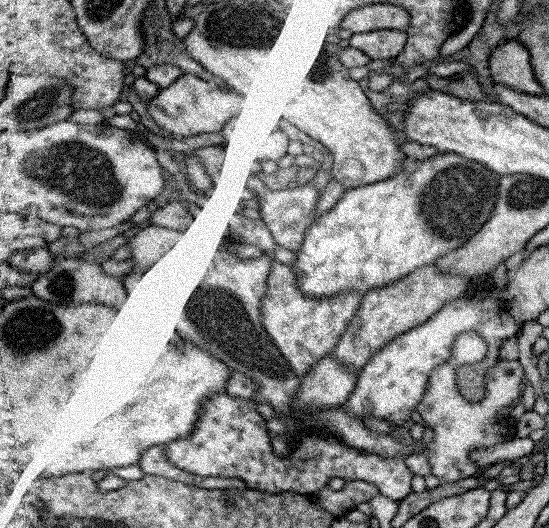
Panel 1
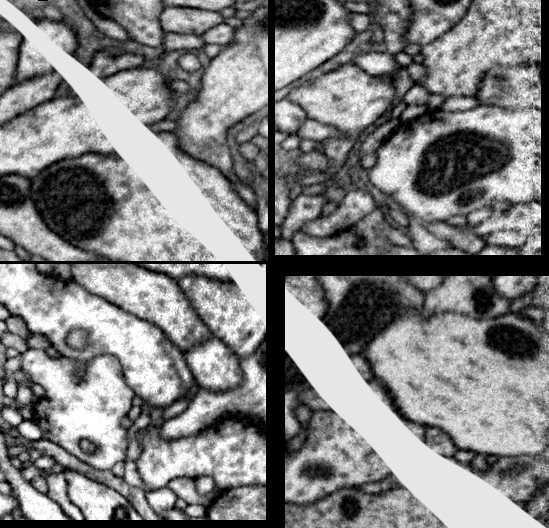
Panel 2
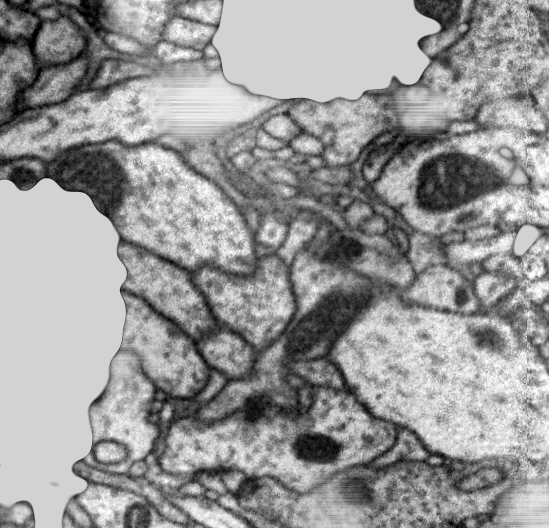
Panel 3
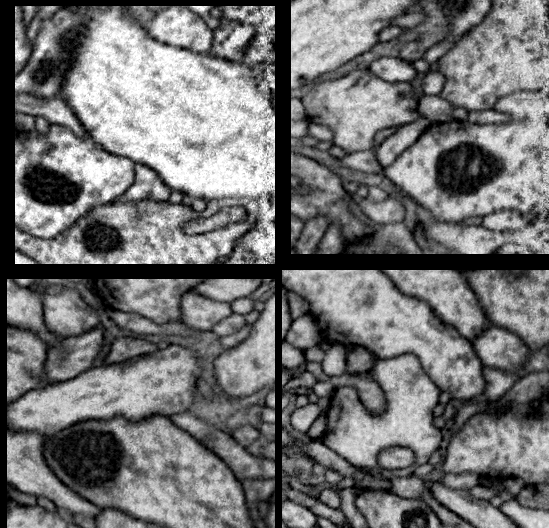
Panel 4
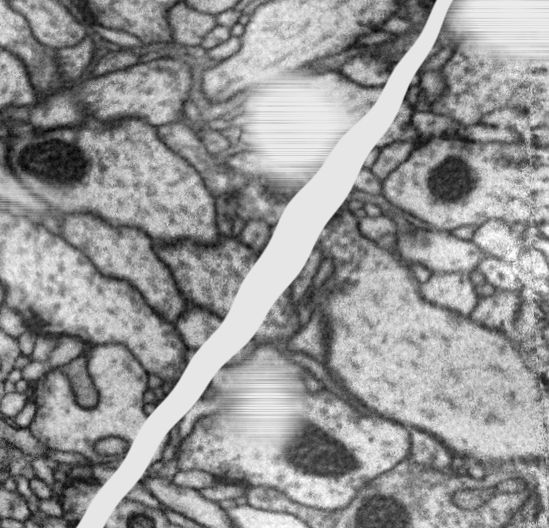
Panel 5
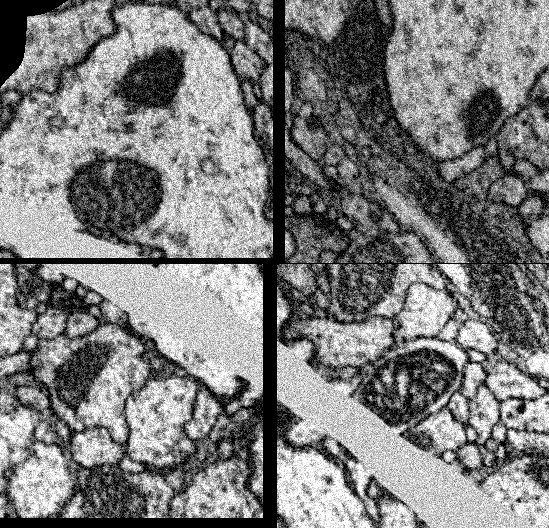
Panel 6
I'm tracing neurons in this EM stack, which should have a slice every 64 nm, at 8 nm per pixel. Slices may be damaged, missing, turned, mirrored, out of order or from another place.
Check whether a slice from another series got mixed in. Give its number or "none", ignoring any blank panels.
6

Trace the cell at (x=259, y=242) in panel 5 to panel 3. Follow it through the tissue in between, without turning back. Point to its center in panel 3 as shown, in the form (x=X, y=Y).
(x=273, y=232)

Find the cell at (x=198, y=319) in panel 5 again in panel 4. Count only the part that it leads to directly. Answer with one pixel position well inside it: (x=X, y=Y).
(x=497, y=347)

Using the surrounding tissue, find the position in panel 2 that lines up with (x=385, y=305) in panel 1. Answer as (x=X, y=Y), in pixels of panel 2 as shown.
(x=162, y=296)

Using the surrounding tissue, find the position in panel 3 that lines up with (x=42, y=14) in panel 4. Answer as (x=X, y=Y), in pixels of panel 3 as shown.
(x=302, y=273)

